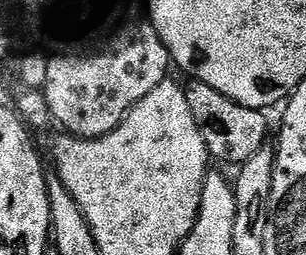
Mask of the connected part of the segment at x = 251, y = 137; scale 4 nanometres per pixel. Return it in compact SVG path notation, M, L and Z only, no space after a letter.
M193 80L184 87L187 105L191 107L191 116L195 116L195 124L199 124L199 136L203 136L203 144L207 144L210 159L230 162L233 168L251 160L255 152L266 149L265 137L269 134L269 122L266 111L255 108L243 108L235 100L223 96L223 92L215 92L215 88Z

